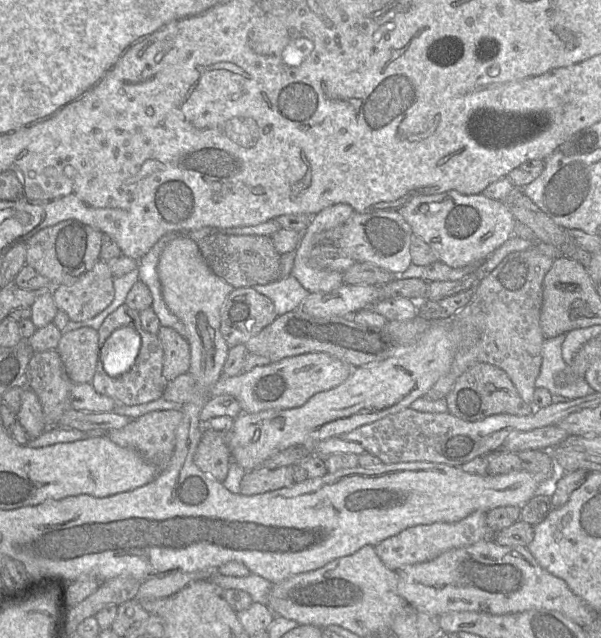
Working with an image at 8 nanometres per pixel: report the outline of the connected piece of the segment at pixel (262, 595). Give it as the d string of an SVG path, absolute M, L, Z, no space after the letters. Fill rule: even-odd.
M212 573L210 582L218 585L223 590L236 589L244 591L250 595L253 602L267 605L268 596L273 584L258 576L250 574L247 577L229 577L217 573Z

